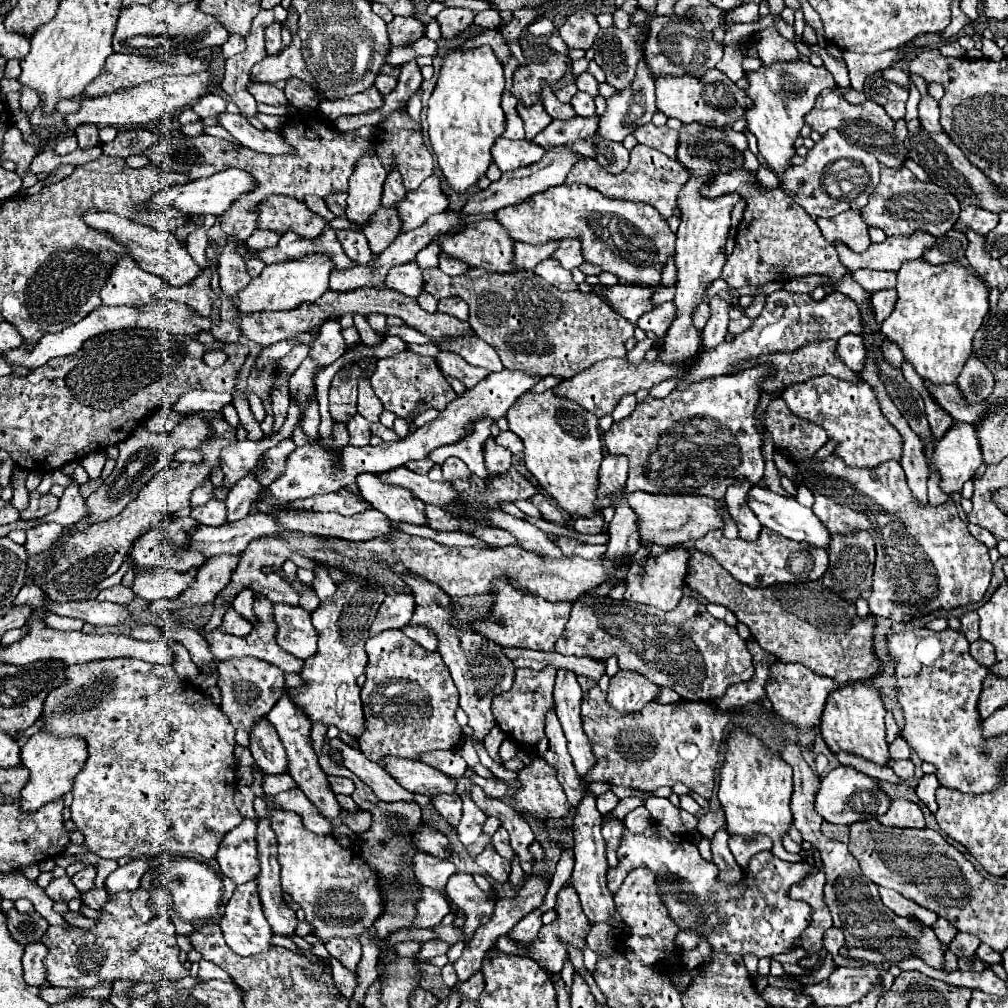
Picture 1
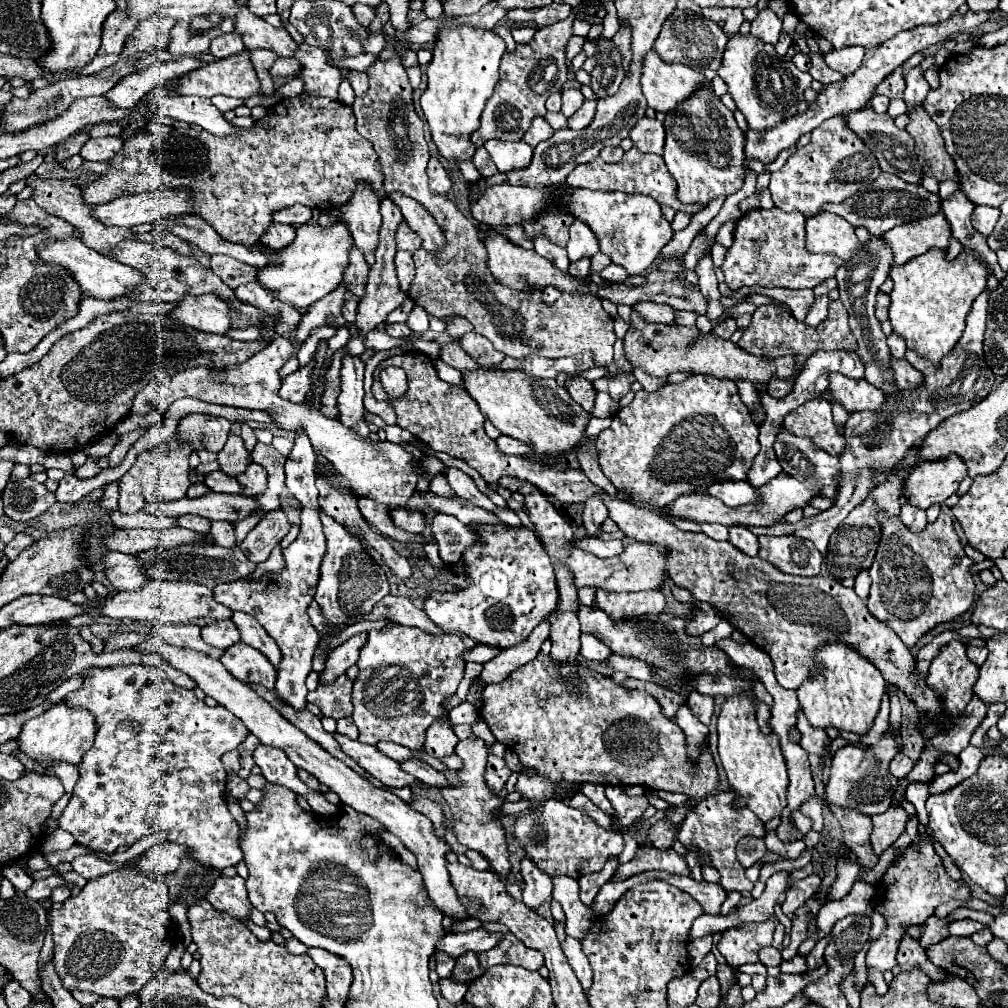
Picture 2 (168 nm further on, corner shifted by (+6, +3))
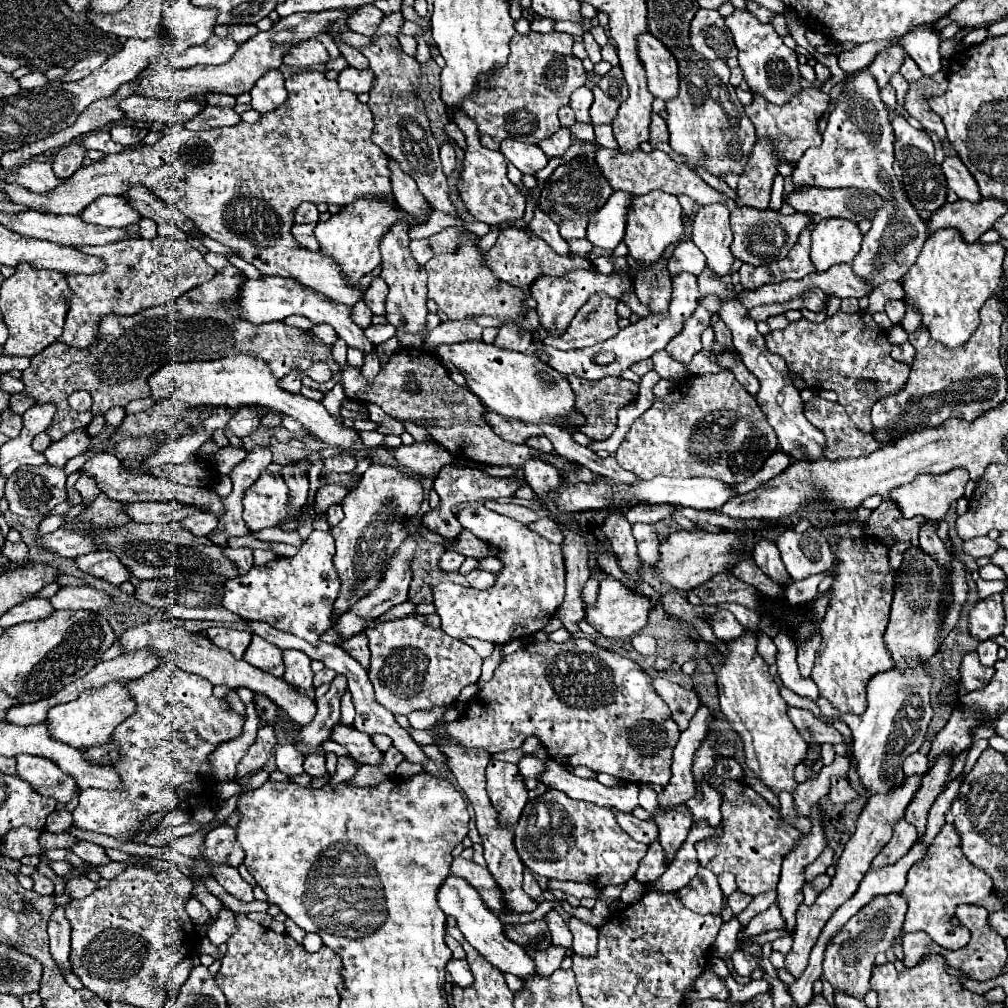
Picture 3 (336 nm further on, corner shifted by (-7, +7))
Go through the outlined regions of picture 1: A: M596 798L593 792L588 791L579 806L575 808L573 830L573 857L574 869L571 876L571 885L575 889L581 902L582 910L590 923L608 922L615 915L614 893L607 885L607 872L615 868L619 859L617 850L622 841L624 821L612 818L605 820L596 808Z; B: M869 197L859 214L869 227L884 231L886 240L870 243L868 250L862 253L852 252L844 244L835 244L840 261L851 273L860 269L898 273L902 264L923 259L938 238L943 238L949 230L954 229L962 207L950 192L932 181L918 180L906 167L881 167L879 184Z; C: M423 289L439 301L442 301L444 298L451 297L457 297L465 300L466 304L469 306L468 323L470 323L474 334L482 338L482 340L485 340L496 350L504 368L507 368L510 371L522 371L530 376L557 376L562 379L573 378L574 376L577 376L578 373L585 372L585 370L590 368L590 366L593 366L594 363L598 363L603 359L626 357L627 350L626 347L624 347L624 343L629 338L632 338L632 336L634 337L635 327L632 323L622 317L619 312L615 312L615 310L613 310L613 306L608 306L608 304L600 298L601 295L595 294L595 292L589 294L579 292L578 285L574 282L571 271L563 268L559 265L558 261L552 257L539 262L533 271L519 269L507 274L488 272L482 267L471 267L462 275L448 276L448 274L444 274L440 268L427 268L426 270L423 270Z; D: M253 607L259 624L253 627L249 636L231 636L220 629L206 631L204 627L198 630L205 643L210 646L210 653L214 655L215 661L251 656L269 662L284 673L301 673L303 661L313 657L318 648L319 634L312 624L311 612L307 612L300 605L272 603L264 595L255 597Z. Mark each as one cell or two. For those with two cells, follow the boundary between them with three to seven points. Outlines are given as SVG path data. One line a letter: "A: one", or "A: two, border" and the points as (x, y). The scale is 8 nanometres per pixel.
A: two, border (604, 818), (600, 833), (605, 842), (606, 861), (609, 867)
B: two, border (886, 237), (910, 235), (917, 230), (922, 230), (937, 238)
C: two, border (532, 271), (559, 289), (577, 289)
D: two, border (273, 603), (271, 613), (276, 626), (275, 641), (284, 650), (302, 661)

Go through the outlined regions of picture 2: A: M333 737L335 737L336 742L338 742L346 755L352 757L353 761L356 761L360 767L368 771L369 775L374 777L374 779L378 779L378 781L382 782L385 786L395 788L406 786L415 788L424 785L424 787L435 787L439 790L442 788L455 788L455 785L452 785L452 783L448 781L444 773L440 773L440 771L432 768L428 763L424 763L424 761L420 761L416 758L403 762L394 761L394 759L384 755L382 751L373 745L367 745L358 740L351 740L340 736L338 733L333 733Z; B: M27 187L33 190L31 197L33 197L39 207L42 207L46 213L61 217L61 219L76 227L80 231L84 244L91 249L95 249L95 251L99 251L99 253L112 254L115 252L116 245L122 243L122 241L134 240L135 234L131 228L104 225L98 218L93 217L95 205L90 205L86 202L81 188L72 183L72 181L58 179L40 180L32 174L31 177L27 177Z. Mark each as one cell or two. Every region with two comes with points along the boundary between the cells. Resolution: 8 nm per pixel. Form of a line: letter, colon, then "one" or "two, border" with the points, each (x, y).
A: two, border (400, 762), (410, 773), (422, 784)
B: one

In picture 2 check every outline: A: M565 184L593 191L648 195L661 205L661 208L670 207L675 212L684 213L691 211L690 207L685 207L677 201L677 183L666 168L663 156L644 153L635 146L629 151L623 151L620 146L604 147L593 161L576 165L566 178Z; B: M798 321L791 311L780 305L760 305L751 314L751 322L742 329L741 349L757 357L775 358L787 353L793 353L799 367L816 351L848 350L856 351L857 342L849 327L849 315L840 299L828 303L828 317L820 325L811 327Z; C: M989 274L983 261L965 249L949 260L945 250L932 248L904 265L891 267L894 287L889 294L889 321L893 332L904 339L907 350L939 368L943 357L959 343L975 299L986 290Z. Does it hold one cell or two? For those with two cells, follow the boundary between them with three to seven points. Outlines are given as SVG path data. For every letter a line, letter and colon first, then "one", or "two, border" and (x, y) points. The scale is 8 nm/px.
A: two, border (625, 151), (621, 158), (613, 163), (606, 162), (599, 155)
B: one
C: one

